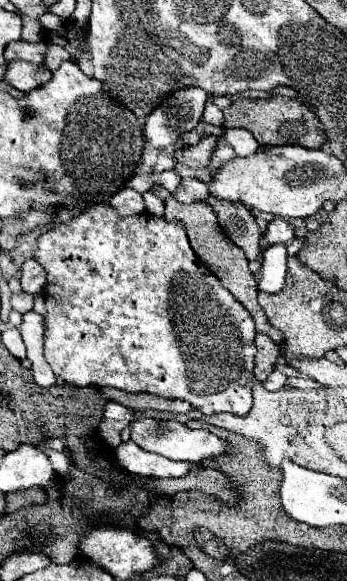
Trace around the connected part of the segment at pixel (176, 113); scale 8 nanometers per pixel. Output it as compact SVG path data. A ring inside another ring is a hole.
M192 87L192 89L182 89L170 97L166 97L162 101L162 105L158 109L154 109L150 113L150 117L146 117L146 125L144 125L144 135L146 135L146 147L144 147L144 159L142 159L142 165L140 165L140 171L142 173L150 173L152 171L152 165L156 163L156 157L158 157L158 151L162 147L168 147L168 145L174 145L186 131L192 131L198 121L202 119L202 111L204 111L204 105L206 105L206 99L208 95L198 89L198 87Z

